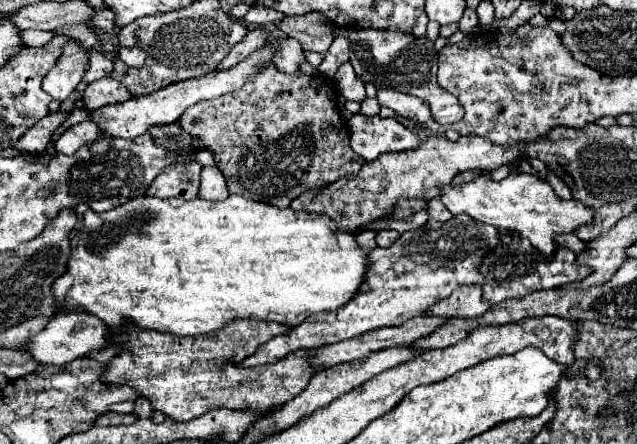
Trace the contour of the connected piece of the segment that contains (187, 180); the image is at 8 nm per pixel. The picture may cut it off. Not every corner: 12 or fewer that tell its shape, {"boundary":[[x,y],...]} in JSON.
{"boundary":[[196,160],[170,164],[146,196],[194,200],[200,170]]}

